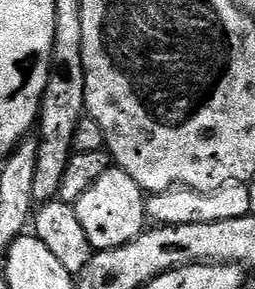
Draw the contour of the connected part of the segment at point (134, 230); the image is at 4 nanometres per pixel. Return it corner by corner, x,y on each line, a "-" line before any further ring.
118,167
107,169
105,175
101,175
101,179
97,179
97,183
93,183
93,187
81,195
74,207
77,219
81,219
81,227
95,251
121,247
137,240
145,229
143,221
148,220
143,188
133,183
127,172

